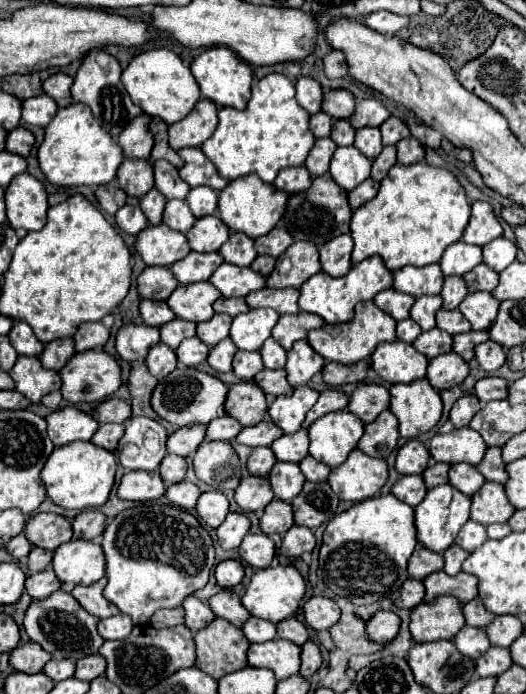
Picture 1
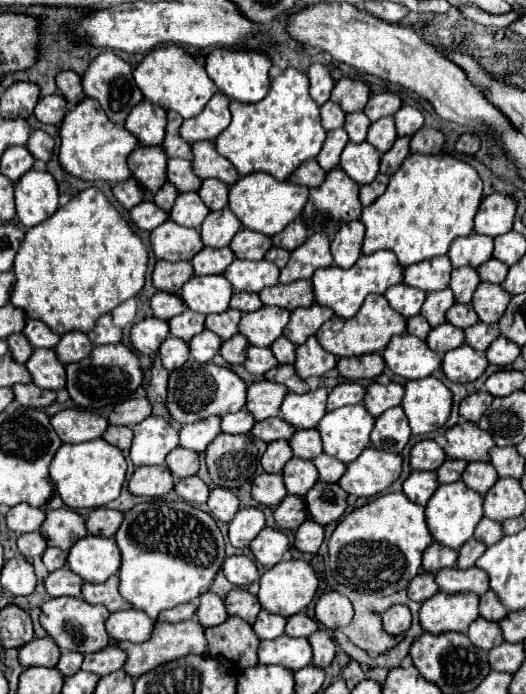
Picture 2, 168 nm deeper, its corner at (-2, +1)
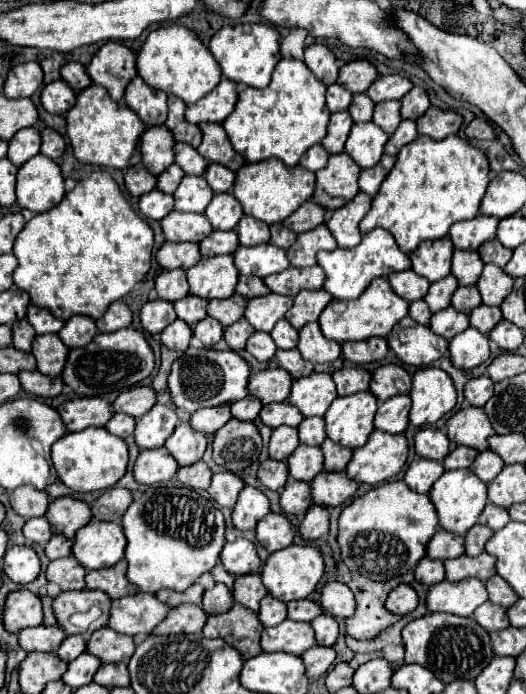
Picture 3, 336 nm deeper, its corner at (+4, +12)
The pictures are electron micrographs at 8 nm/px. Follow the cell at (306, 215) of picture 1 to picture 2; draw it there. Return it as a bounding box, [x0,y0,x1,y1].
[299,167,363,237]

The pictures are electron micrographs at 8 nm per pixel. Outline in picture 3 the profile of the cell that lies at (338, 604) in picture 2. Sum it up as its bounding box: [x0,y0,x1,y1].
[321,582,355,618]

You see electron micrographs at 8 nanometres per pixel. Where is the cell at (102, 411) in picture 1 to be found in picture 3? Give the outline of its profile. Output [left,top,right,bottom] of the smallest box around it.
[113,386,157,418]

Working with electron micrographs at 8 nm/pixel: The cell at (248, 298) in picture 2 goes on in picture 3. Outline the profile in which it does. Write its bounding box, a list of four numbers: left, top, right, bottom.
[237,276,269,298]

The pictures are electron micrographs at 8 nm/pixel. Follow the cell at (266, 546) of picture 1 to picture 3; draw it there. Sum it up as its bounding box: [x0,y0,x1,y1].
[257,514,295,552]

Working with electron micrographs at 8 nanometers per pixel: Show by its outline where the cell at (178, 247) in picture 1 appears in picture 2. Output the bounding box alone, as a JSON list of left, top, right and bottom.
[151,219,203,259]

